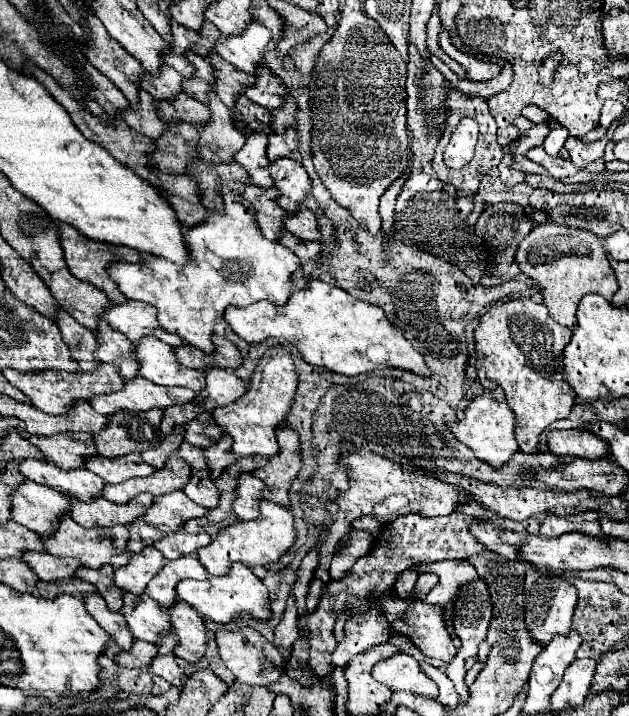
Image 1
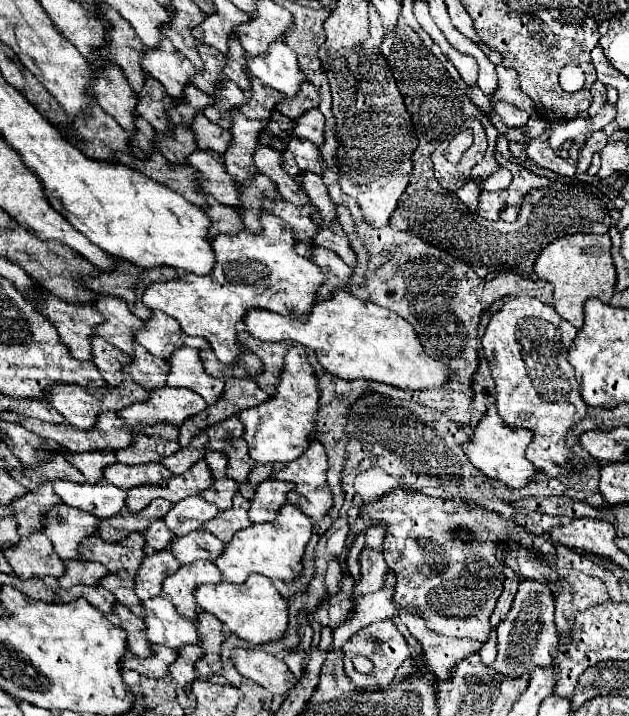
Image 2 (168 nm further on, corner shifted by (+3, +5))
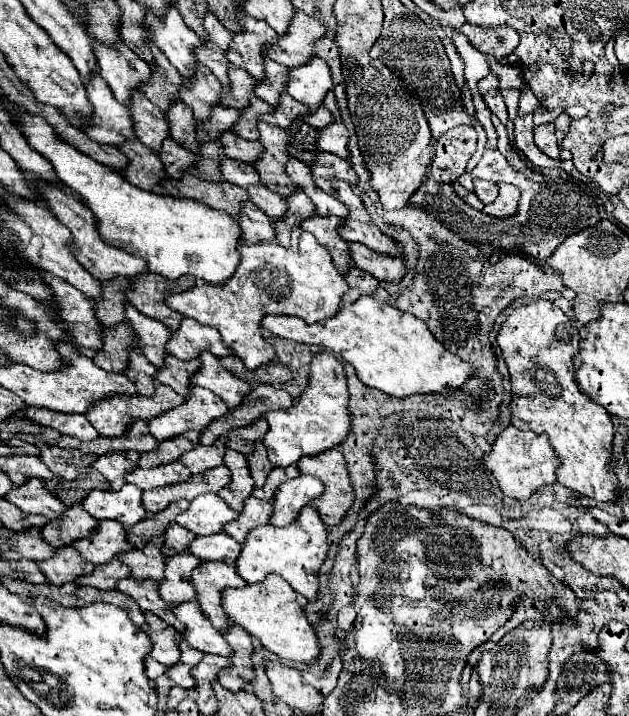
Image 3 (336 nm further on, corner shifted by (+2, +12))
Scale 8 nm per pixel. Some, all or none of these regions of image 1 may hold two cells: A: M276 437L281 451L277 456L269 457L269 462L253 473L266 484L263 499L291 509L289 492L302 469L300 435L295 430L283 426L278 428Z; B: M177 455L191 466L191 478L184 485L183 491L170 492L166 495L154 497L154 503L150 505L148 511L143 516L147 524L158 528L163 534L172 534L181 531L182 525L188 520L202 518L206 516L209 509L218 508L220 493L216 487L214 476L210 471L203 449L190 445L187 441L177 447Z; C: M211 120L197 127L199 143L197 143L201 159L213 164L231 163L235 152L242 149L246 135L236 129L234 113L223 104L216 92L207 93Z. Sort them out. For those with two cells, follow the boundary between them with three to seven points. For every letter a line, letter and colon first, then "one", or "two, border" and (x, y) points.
A: one
B: two, border (183, 490), (191, 499), (208, 509)
C: one

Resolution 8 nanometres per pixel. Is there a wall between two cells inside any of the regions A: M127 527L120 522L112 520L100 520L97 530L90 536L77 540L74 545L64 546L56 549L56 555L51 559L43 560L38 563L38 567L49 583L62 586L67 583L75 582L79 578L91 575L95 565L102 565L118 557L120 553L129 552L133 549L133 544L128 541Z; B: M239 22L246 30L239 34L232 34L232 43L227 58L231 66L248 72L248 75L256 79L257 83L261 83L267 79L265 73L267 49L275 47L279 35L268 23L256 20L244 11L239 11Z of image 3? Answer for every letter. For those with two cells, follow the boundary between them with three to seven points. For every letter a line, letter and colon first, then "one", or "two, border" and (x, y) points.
A: two, border (73, 545), (83, 557), (95, 564)
B: one

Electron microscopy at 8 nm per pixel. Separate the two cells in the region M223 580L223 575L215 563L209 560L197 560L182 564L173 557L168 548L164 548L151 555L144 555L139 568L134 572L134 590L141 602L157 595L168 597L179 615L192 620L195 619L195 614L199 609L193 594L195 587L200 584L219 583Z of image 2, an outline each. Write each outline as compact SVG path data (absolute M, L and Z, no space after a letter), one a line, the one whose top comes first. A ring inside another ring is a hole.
M168 548L144 555L139 568L134 572L135 595L141 602L162 595L163 580L168 575L174 575L181 565Z
M197 560L182 564L174 575L168 575L162 583L162 596L168 597L179 615L187 620L195 619L199 609L193 590L200 584L219 583L223 575L215 563Z

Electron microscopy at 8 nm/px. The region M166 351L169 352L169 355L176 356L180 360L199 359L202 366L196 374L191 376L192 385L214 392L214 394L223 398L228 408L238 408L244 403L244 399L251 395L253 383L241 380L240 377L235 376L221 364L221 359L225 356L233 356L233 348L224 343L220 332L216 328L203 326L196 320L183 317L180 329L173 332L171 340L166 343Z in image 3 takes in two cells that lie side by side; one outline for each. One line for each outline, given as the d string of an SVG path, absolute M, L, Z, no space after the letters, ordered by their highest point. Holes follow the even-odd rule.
M183 317L180 329L173 332L171 340L166 343L169 355L180 360L199 359L200 354L211 352L218 358L233 356L233 348L225 344L216 328L203 326L196 320Z
M204 352L200 354L199 360L202 366L196 374L191 376L192 385L214 392L223 398L230 409L238 408L244 403L244 399L251 395L253 383L241 380L224 368L221 358L211 352Z

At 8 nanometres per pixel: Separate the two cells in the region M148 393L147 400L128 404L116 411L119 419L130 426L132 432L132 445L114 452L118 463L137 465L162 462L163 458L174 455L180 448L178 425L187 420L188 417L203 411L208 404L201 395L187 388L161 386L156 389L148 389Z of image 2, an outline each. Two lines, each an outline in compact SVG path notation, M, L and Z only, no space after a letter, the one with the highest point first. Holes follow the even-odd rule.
M161 386L148 389L148 399L119 408L116 411L119 419L128 426L147 423L168 423L178 426L207 408L206 401L195 391L187 388Z
M167 421L130 426L132 445L115 451L116 462L137 465L162 462L163 458L179 451L179 428Z

